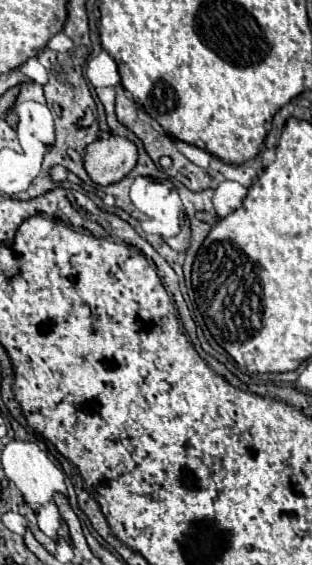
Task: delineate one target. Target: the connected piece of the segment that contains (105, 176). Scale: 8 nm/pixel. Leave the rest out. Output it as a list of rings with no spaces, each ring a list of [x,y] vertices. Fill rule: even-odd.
[[[121,136],[95,140],[93,144],[87,146],[87,152],[85,152],[85,170],[91,176],[91,180],[101,186],[109,186],[123,180],[135,168],[135,164],[137,164],[137,146],[129,138],[121,138]]]

